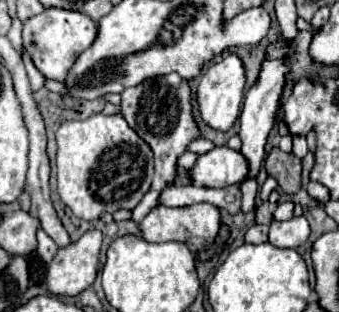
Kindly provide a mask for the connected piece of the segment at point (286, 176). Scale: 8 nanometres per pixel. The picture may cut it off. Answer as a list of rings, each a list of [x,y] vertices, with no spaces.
[[[273,147],[265,159],[265,169],[271,177],[277,179],[285,193],[297,193],[301,187],[301,159],[293,153],[285,153],[279,147]]]

